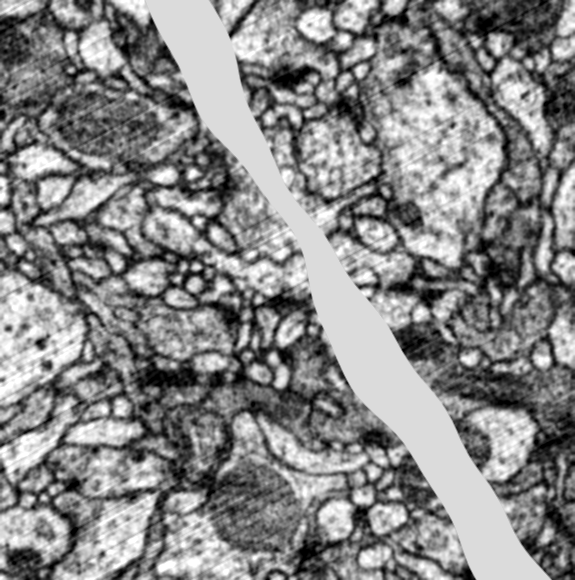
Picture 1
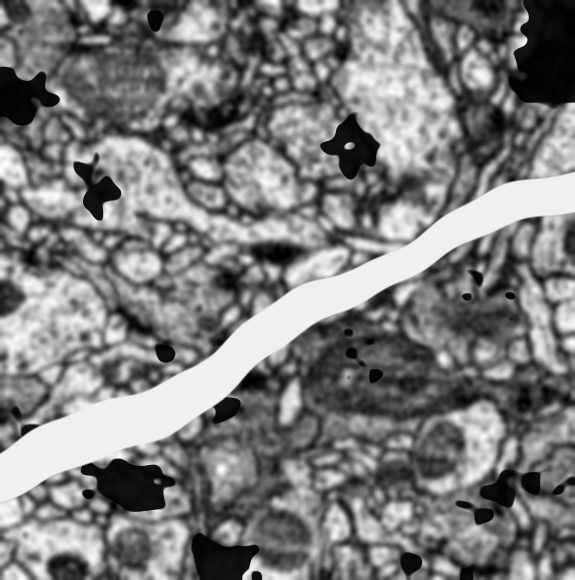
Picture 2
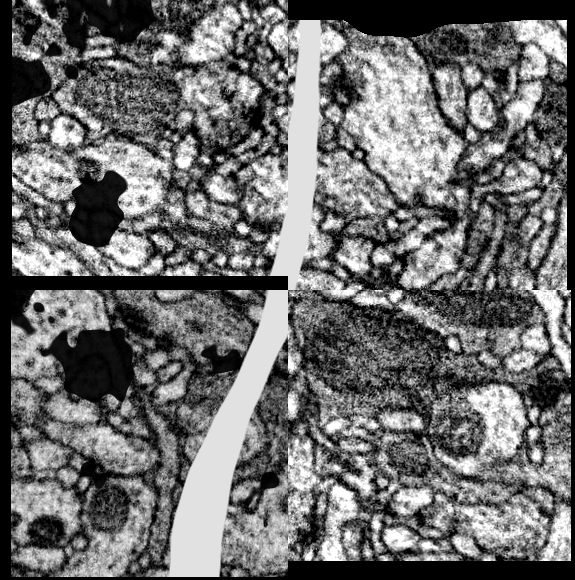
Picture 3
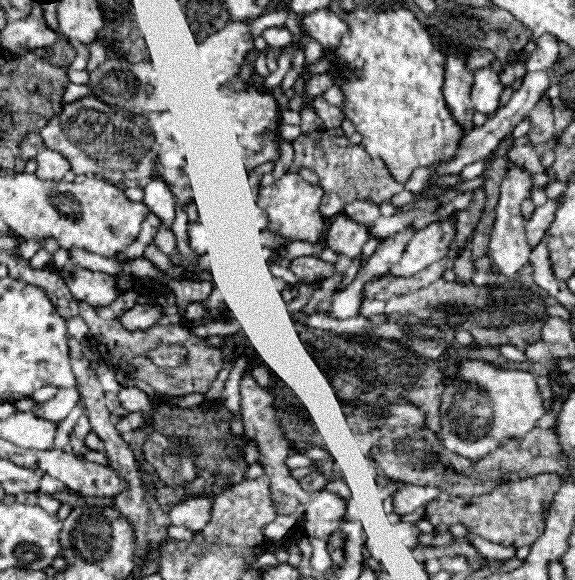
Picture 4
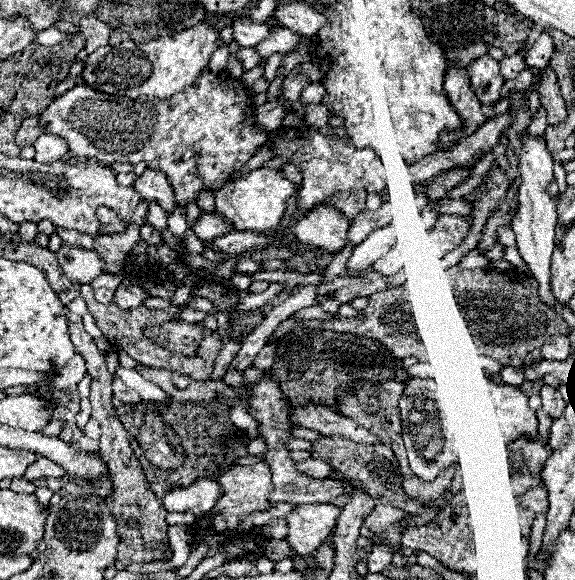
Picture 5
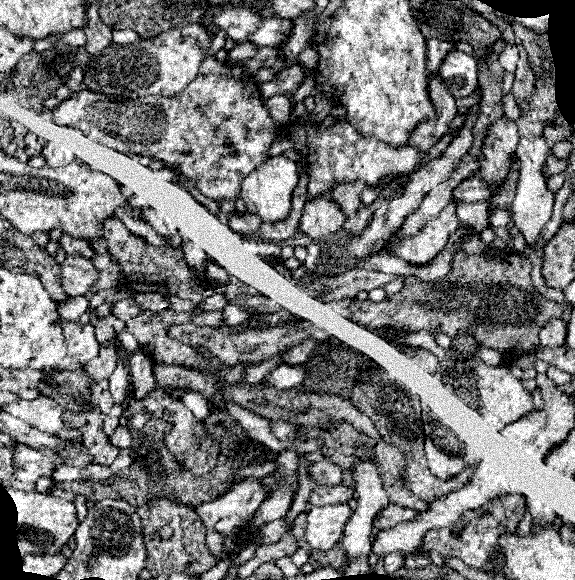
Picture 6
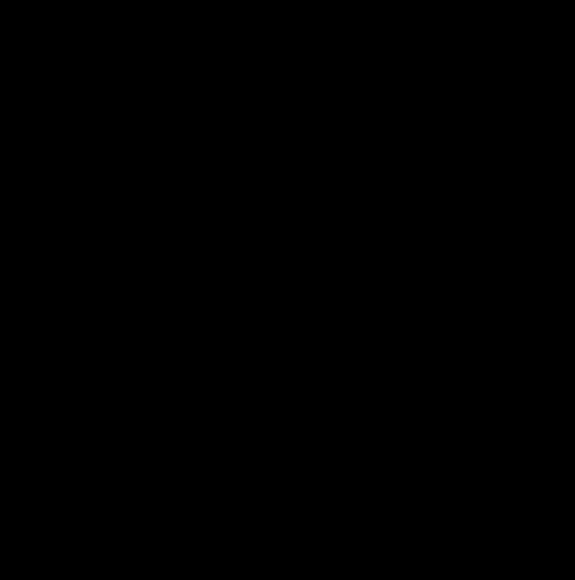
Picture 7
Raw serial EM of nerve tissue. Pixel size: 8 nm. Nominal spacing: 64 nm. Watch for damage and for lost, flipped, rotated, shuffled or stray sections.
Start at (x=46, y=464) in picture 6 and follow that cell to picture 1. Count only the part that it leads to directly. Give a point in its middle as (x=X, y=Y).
(x=37, y=480)

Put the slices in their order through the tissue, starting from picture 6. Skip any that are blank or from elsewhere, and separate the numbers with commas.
6, 5, 4, 3, 2, 1

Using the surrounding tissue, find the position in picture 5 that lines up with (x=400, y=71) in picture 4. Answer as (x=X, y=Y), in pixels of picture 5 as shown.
(x=398, y=64)

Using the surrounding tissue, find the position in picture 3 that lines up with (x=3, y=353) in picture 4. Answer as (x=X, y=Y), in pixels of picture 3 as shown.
(x=40, y=324)

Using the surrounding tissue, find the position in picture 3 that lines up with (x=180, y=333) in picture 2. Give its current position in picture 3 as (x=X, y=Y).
(x=182, y=333)

